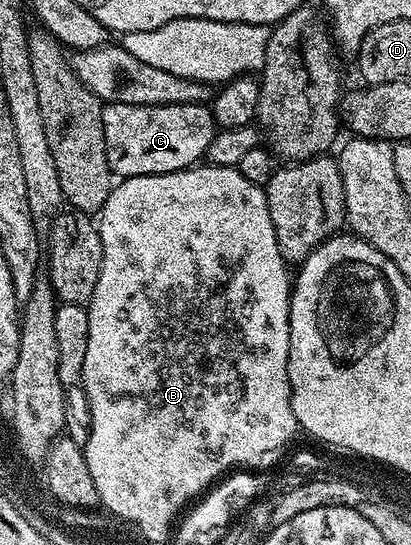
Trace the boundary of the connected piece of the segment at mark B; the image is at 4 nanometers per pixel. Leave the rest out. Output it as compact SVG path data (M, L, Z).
M200 163L176 173L122 178L99 209L97 224L105 256L101 259L97 287L93 287L91 301L85 307L89 315L89 347L85 347L82 387L91 412L91 430L83 446L83 454L89 463L93 484L97 486L99 505L108 514L111 512L113 516L143 529L149 523L161 522L165 513L165 521L171 525L175 516L179 512L182 514L195 501L199 485L206 484L209 475L219 472L219 469L231 471L236 467L265 466L273 459L275 447L283 441L275 435L275 405L279 405L277 399L291 397L291 388L283 383L283 369L289 369L293 277L290 272L287 274L288 262L283 260L277 247L266 192L260 186L249 183L238 168Z

